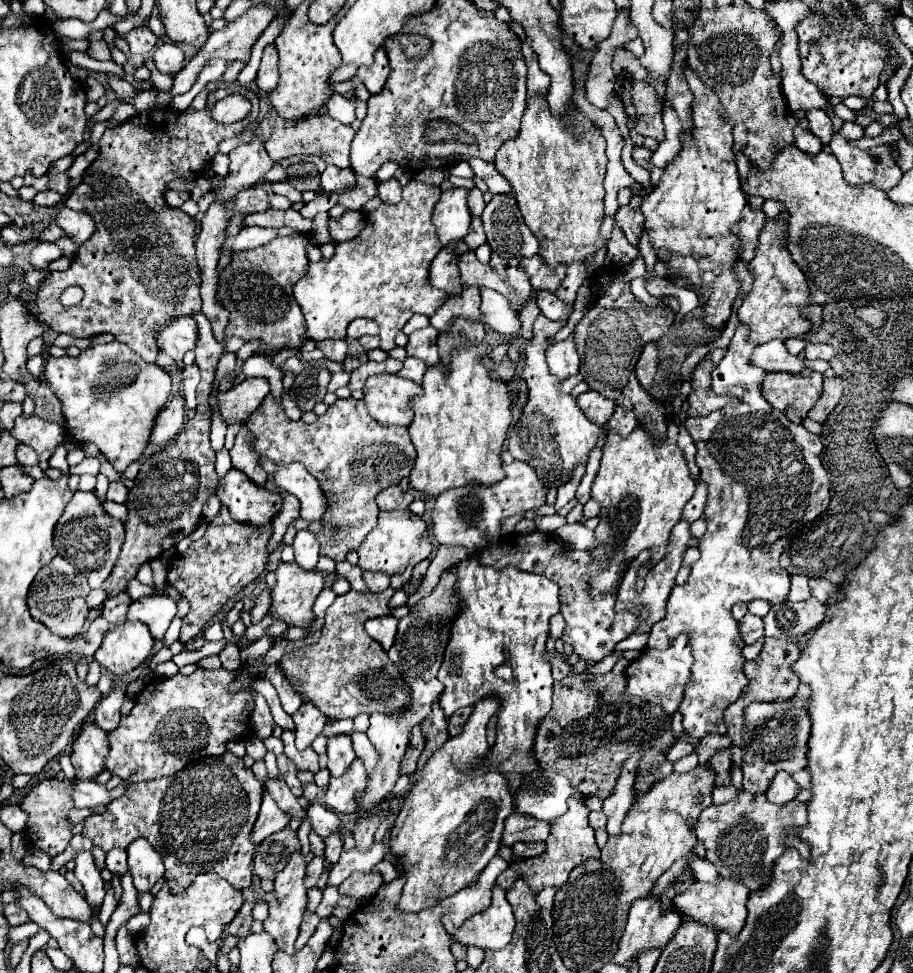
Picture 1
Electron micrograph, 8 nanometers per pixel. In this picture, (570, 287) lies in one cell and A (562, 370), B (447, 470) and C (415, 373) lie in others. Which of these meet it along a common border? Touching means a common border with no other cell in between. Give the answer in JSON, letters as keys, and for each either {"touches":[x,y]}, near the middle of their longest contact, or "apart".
{"A":{"touches":[548,366]},"B":{"touches":[507,435]},"C":"apart"}

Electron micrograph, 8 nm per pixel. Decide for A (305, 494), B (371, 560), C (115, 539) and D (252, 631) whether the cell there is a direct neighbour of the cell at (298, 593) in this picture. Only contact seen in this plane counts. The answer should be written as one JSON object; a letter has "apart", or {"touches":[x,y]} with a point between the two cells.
{"A":"apart","B":"apart","C":"apart","D":{"touches":[272,615]}}

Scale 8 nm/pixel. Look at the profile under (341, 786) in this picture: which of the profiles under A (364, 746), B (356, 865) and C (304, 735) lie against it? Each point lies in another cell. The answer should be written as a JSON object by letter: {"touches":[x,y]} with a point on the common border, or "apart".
{"A":{"touches":[362,763]},"B":"apart","C":"apart"}

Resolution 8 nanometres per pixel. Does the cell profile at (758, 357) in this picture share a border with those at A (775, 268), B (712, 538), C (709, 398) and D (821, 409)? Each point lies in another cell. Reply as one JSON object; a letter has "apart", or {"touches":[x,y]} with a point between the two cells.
{"A":{"touches":[770,340]},"B":{"touches":[753,363]},"C":"apart","D":"apart"}

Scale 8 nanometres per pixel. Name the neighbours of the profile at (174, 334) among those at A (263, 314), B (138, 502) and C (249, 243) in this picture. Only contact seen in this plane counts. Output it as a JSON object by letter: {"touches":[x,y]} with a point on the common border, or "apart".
{"A":"apart","B":{"touches":[197,332]},"C":"apart"}

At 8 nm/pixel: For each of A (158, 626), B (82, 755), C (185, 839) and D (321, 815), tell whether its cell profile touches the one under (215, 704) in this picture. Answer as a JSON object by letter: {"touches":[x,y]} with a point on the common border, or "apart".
{"A":"apart","B":{"touches":[108,750]},"C":{"touches":[179,769]},"D":"apart"}

